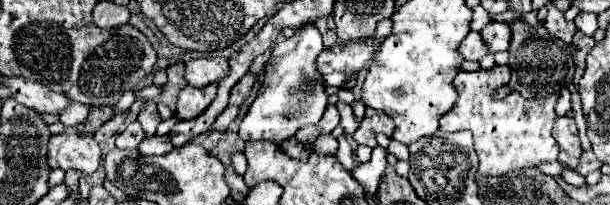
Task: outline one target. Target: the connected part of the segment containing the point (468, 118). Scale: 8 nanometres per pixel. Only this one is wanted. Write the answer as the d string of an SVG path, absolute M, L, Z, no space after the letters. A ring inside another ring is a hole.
M494 66L490 70L460 72L454 78L458 92L456 106L440 118L440 130L456 132L470 130L474 134L474 150L480 160L482 176L502 176L516 168L540 166L542 162L554 162L558 158L558 146L552 138L552 124L556 120L554 104L558 96L544 100L524 100L520 94L510 92L502 100L494 100L494 92L506 86L510 80L508 66Z

